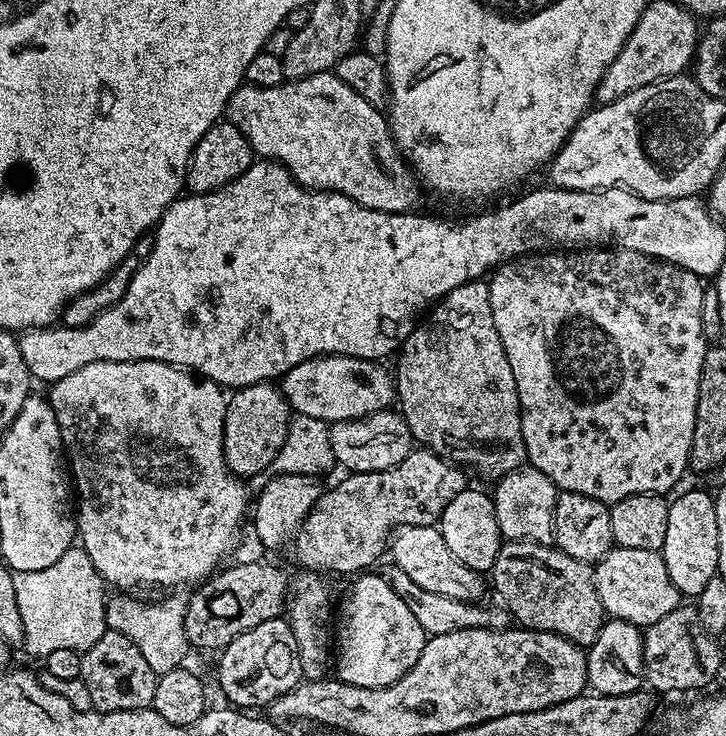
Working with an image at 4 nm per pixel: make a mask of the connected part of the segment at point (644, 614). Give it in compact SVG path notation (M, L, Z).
M613 547L605 554L594 568L598 598L602 602L605 613L611 619L625 620L637 626L656 624L658 618L666 618L670 610L679 608L682 603L680 591L670 582L670 570L666 570L666 562L660 552L654 550L630 550L629 548Z

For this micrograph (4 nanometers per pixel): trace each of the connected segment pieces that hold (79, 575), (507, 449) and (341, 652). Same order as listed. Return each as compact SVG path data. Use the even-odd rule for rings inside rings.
M73 546L46 570L12 572L14 595L24 631L23 651L43 658L53 650L74 650L81 654L88 651L106 631L106 585L94 570L94 562L83 547Z
M483 279L450 290L450 294L446 294L404 339L395 360L398 411L417 445L465 470L476 468L477 474L485 476L489 482L502 479L515 468L525 467L528 455L522 438L514 370L510 370L506 350L502 350L502 338L498 338L494 326L494 310L490 310L490 290Z
M360 574L352 584L352 593L338 608L338 627L334 632L334 672L350 686L385 688L402 678L418 662L426 634L418 626L410 606L394 594L383 575Z

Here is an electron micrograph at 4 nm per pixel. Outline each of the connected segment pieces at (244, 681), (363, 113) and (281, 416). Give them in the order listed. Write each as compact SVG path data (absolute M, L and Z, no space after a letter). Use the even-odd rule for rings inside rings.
M284 618L262 622L238 634L238 638L231 640L219 656L220 688L228 699L225 701L240 710L263 709L302 680L298 642L294 642L294 630L290 630Z
M335 71L315 73L313 76L302 77L295 82L285 82L269 88L259 88L245 82L240 85L238 90L234 90L234 94L230 94L226 118L231 124L238 126L238 130L242 130L242 134L250 142L252 151L257 157L274 160L277 164L281 164L295 178L296 183L302 185L303 188L310 188L317 192L337 192L370 210L410 212L417 207L415 204L420 200L421 185L411 167L406 163L400 149L397 148L396 141L392 139L392 129L388 123L387 115L381 109L370 106L370 102L366 102L366 98L362 98L362 94L354 94L354 90L350 90L350 86L346 86L346 82L337 78Z
M275 383L251 384L245 388L237 388L227 397L228 405L224 411L224 457L228 468L234 475L241 478L251 478L260 473L267 473L282 450L286 441L287 428L290 419L290 409L284 393Z

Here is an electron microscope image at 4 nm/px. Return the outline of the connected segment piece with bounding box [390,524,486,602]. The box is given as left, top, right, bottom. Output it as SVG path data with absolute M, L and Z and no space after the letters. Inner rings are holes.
M403 524L390 537L390 556L391 552L391 563L401 568L412 581L418 582L422 590L434 590L434 594L446 594L446 598L458 600L480 602L485 599L485 577L479 572L470 570L470 566L458 562L458 558L450 554L450 546L446 546L446 538L442 538L439 527Z

